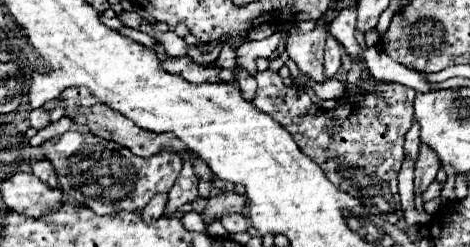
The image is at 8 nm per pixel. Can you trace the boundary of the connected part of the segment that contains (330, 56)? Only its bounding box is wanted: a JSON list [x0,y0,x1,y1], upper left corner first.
[323,36,341,78]

